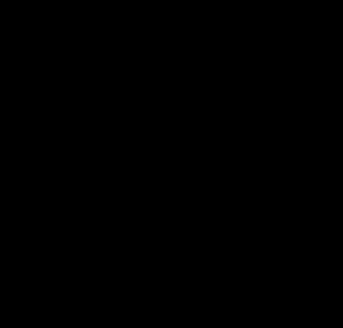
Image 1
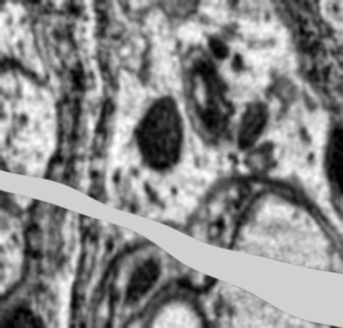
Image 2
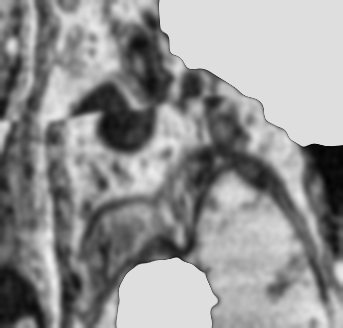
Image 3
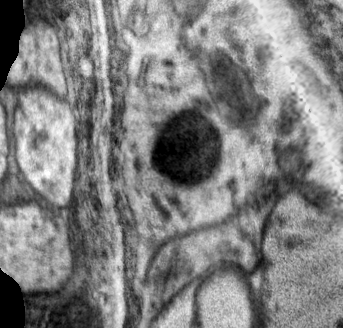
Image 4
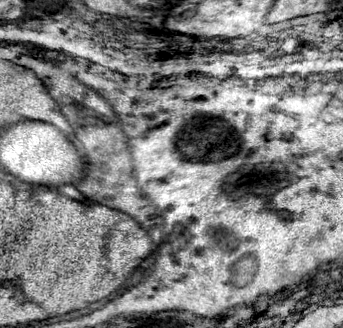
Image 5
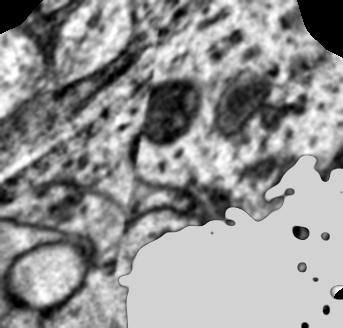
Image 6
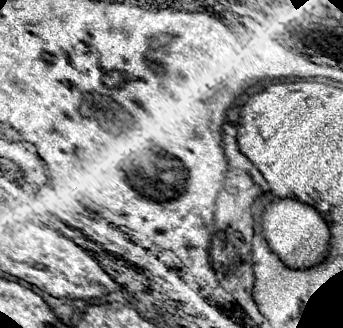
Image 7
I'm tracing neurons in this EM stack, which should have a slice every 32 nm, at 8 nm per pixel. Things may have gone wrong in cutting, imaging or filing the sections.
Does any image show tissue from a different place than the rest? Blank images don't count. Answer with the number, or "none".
none

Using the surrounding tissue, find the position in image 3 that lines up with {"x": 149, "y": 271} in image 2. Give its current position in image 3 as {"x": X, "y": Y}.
{"x": 134, "y": 223}

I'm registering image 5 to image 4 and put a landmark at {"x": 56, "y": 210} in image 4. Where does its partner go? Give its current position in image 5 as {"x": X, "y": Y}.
{"x": 163, "y": 13}

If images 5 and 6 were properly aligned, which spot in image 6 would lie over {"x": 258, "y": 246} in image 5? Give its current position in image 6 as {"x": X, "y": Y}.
{"x": 290, "y": 146}

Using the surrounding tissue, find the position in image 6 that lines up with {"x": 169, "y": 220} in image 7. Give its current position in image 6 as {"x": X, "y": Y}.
{"x": 113, "y": 149}

